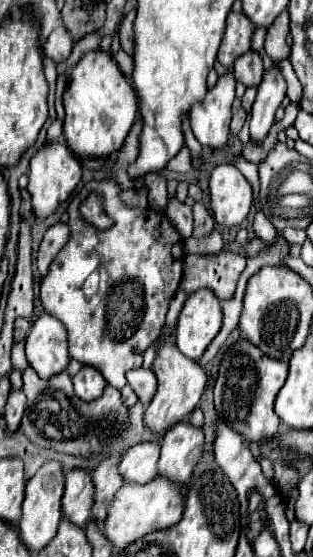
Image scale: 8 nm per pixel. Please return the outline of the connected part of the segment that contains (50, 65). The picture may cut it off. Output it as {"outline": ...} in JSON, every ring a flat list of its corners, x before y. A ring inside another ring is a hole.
{"outline":[[43,59,43,67,45,67,45,77,49,83,49,115,51,119,55,119,55,83,57,83,57,67,51,59]]}

